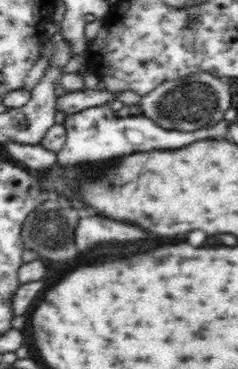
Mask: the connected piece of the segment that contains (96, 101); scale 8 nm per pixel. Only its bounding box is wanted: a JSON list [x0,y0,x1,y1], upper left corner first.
[56,90,114,114]

